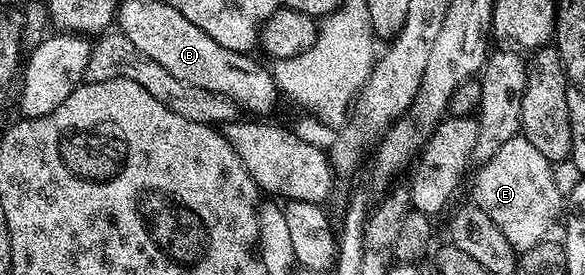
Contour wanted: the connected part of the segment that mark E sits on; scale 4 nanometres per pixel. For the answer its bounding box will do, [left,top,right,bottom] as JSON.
[473,137,564,252]

